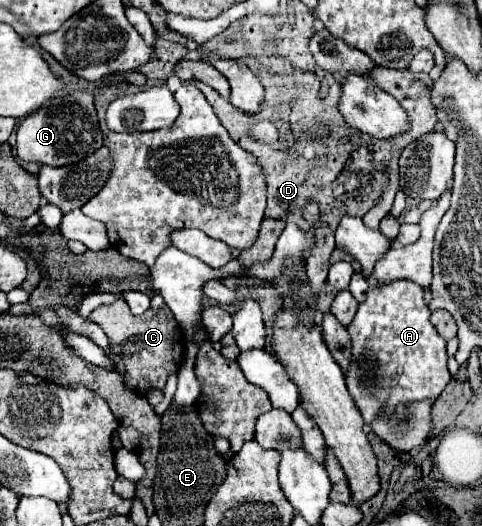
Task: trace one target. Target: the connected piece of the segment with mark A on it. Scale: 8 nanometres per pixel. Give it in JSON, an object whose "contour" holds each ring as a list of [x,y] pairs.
{"contour":[[[403,279],[385,287],[371,287],[365,301],[359,303],[357,315],[347,327],[351,335],[351,363],[345,383],[367,429],[377,415],[393,415],[397,407],[407,407],[415,401],[437,401],[451,381],[445,341],[437,335],[429,315],[423,287]]]}

